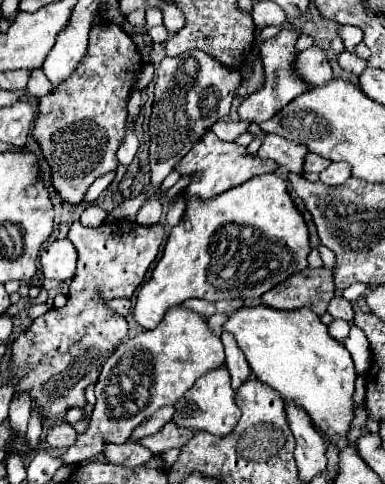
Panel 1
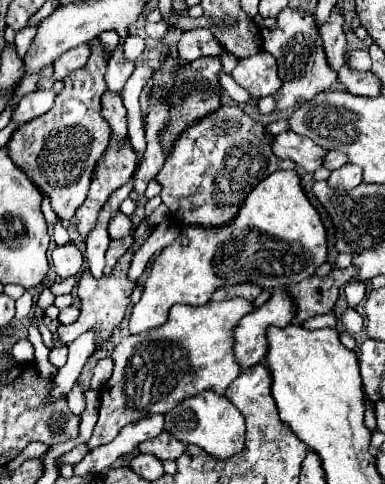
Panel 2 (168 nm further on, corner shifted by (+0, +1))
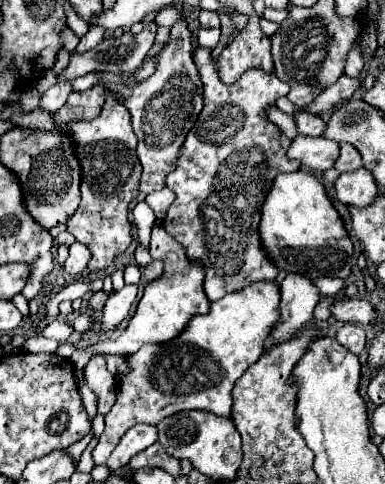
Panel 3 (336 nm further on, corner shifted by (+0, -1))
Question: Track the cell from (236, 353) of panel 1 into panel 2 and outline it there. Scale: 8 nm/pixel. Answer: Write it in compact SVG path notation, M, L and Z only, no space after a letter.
M285 288L271 290L271 298L249 312L237 328L233 328L233 354L241 370L255 366L267 352L265 328L267 326L289 326L293 322L293 302Z

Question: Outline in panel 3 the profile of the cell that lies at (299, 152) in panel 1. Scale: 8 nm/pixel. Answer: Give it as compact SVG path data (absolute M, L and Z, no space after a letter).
M297 136L291 144L291 148L287 150L289 158L299 160L301 164L305 164L311 170L323 172L333 168L333 162L337 160L339 154L339 144L329 140L329 138L311 138L311 136Z

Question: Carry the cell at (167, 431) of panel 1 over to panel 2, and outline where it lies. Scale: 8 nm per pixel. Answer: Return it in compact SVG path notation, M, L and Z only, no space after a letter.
M161 432L157 438L141 442L137 450L145 454L153 454L159 460L177 460L187 450L187 444L181 444L181 440L173 440L169 432Z

